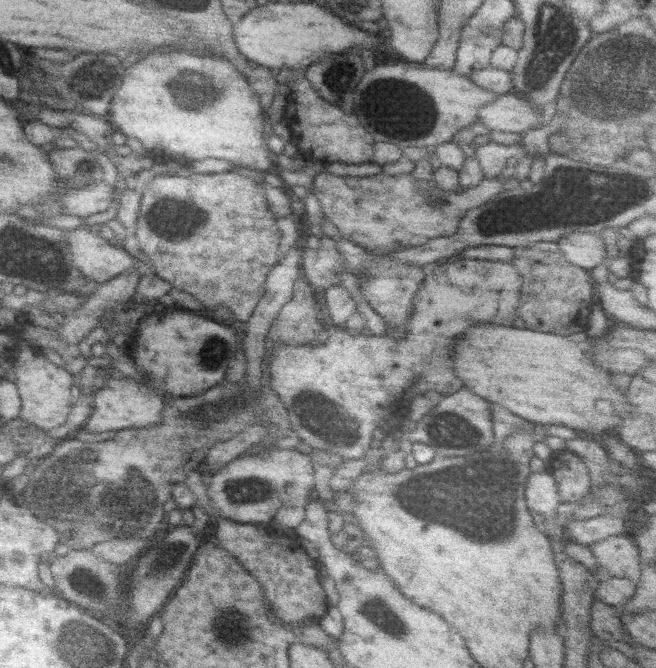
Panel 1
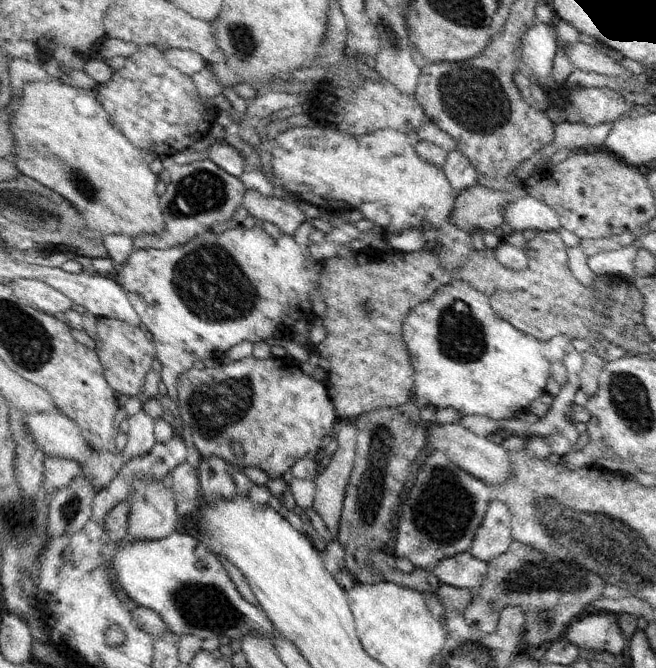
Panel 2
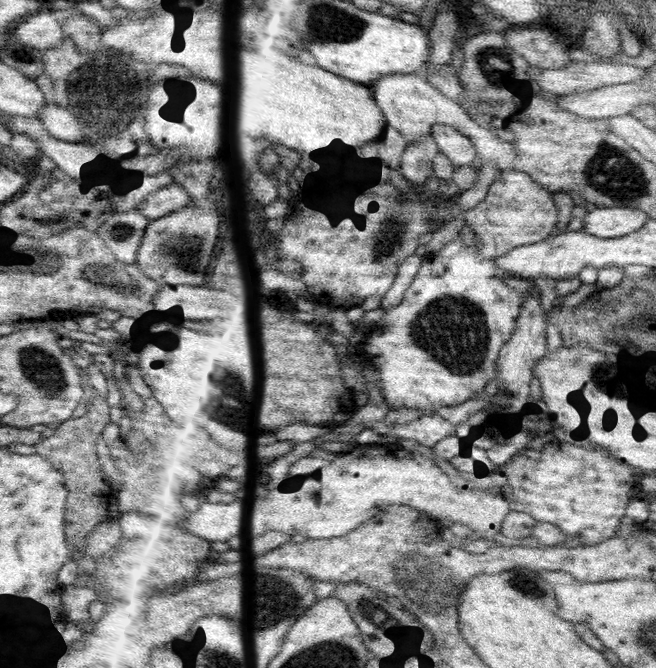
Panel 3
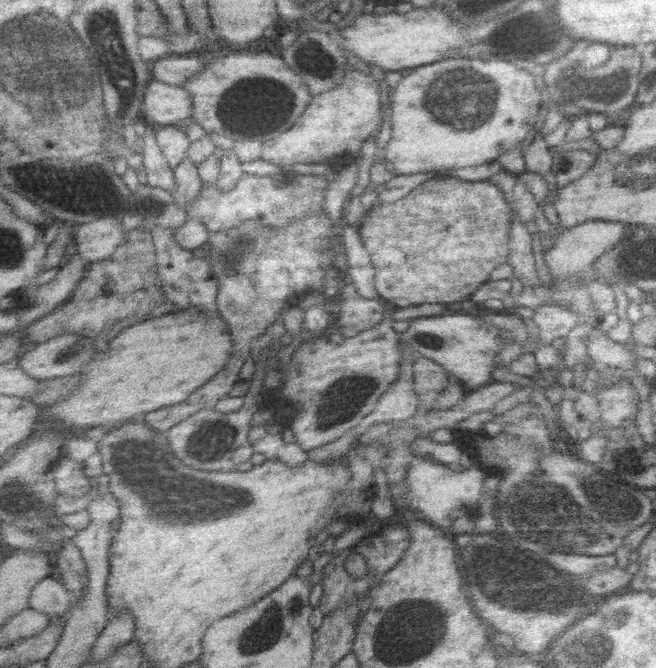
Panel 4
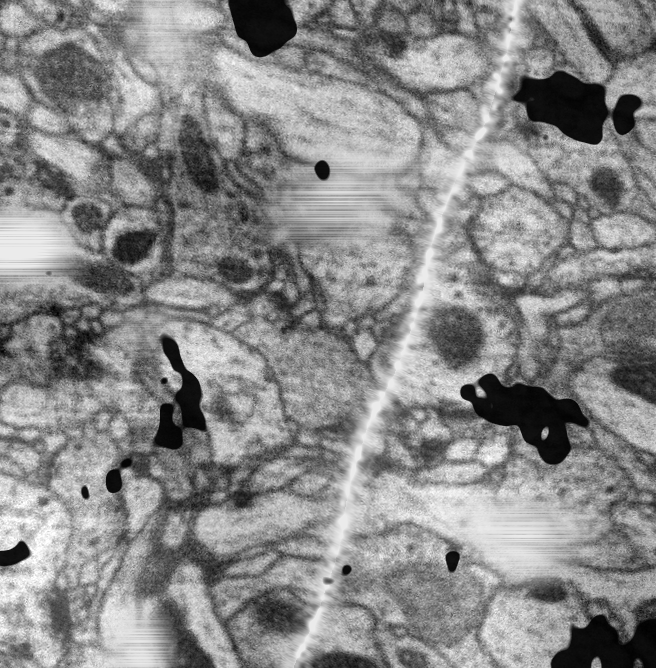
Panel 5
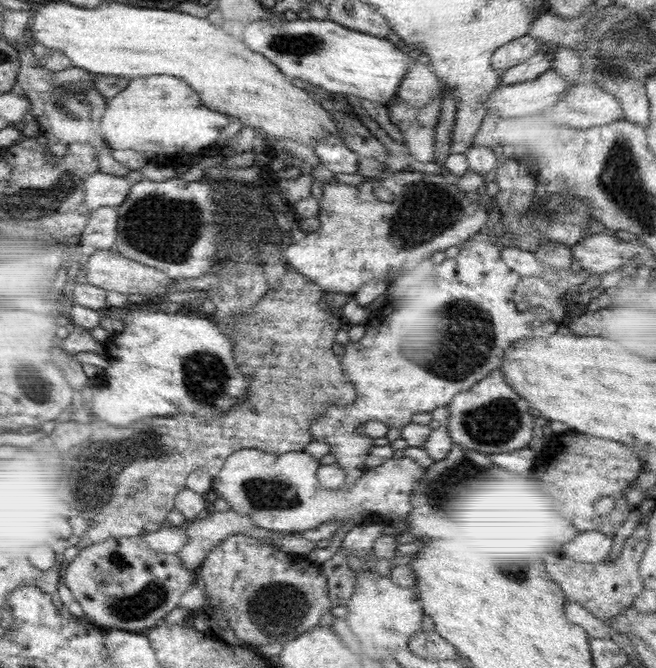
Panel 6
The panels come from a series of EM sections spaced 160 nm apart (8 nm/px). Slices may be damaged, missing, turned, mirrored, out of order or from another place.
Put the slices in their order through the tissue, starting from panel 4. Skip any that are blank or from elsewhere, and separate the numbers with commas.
4, 1, 6, 2, 3, 5

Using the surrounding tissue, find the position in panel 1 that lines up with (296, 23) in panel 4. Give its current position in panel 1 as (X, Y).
(359, 22)

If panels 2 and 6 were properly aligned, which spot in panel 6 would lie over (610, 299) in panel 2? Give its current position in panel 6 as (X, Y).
(86, 478)

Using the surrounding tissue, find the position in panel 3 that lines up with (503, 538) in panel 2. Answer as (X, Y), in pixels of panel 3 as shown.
(121, 238)

